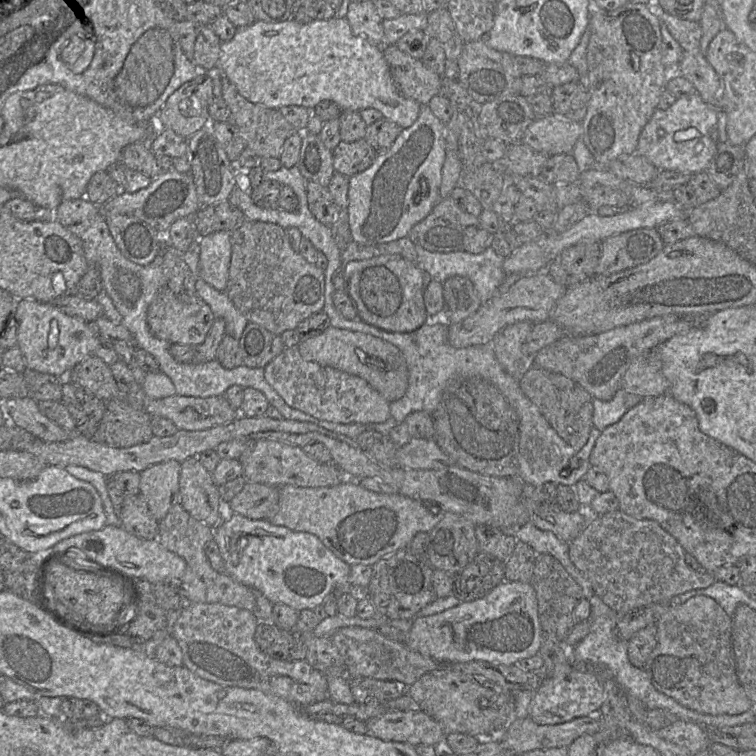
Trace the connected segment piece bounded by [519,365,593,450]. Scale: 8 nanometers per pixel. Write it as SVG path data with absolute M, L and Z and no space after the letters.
M529 365L519 378L524 395L534 403L557 434L574 449L581 449L593 426L593 397L566 376Z

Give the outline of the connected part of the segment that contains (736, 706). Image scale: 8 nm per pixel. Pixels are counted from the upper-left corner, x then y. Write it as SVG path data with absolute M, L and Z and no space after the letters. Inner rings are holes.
M696 595L683 604L671 604L656 623L657 645L642 668L656 690L682 706L703 714L737 715L752 708L741 686L732 647L732 618L711 597Z

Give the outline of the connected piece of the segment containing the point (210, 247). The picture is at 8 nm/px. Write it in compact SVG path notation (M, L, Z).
M218 231L199 237L198 278L220 292L225 290L228 281L231 233Z

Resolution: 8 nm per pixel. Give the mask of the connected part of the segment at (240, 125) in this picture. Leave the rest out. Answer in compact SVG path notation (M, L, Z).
M223 71L221 97L230 109L232 124L237 128L246 148L255 152L260 158L272 157L279 159L285 140L295 131L295 128L284 118L279 109L267 108L246 100L239 94Z

